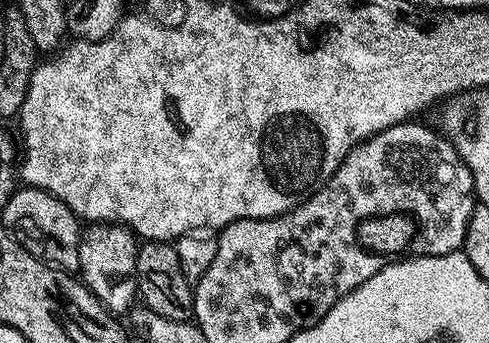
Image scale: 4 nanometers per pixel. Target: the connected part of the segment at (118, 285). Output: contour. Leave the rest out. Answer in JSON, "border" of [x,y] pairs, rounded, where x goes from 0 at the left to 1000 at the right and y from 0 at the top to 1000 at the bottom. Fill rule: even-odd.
{"border":[[[198,650],[182,659],[170,676],[164,703],[164,787],[162,810],[188,860],[204,880],[215,907],[237,924],[252,921],[252,907],[262,907],[282,872],[278,845],[278,738],[282,729],[280,688],[272,685],[260,662],[247,662],[229,650]]]}

